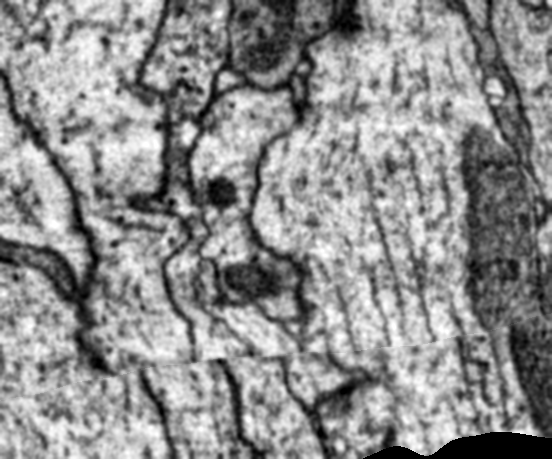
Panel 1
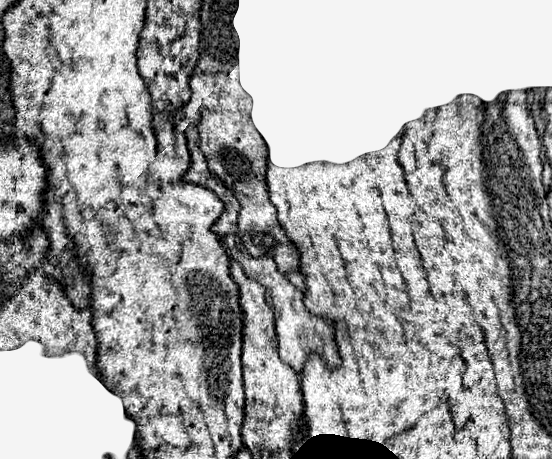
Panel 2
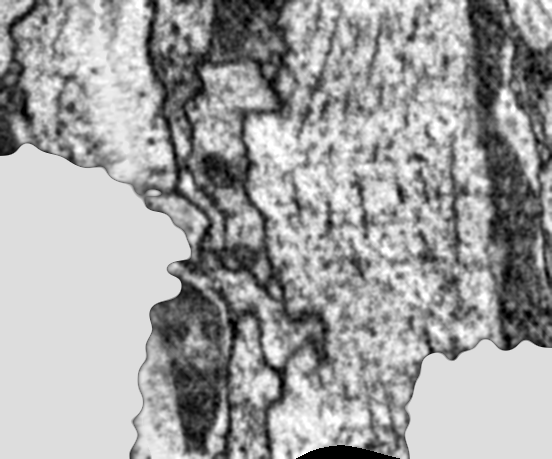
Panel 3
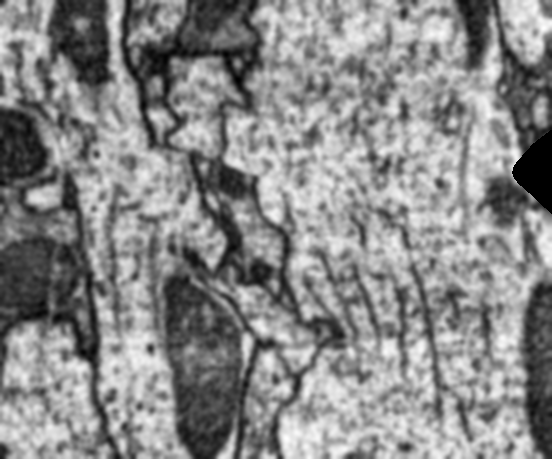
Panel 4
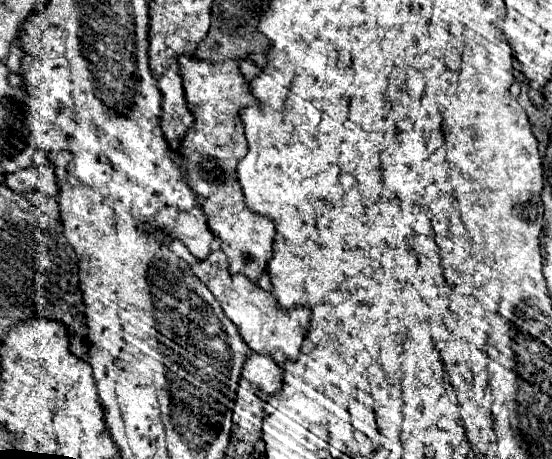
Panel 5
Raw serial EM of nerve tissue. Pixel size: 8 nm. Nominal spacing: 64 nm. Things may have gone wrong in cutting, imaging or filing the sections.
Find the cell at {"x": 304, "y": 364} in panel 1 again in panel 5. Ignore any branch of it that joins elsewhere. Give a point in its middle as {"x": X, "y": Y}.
{"x": 261, "y": 321}

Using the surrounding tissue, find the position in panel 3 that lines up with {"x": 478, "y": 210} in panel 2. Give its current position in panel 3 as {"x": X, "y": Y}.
{"x": 470, "y": 200}

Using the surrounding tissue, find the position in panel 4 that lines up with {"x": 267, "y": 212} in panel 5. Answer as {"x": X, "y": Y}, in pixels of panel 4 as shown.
{"x": 281, "y": 222}

